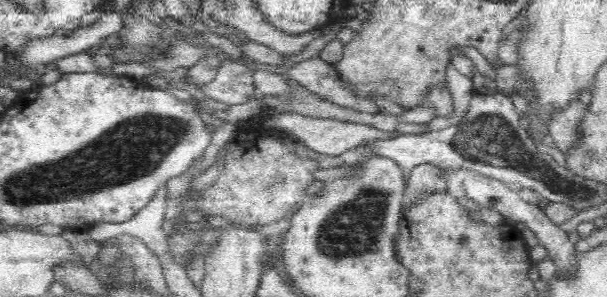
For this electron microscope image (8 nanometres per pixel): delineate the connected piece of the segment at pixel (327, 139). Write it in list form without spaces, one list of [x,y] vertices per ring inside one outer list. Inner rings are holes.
[[[295,113],[294,116],[272,116],[270,118],[270,123],[278,124],[278,127],[285,128],[286,132],[298,136],[298,138],[302,140],[307,147],[310,147],[312,151],[327,156],[338,156],[351,148],[378,142],[378,140],[394,139],[401,135],[399,131],[395,130],[387,132],[361,123],[348,123],[332,119],[304,117],[298,113]]]

